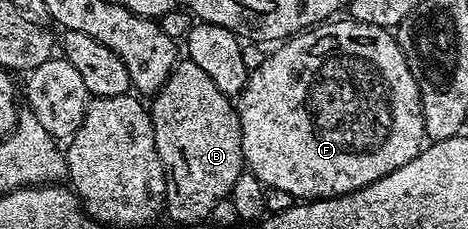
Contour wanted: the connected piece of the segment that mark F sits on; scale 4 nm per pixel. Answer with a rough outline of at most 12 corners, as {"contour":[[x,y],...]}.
{"contour":[[329,20],[238,95],[244,165],[336,198],[426,145],[391,29]]}

